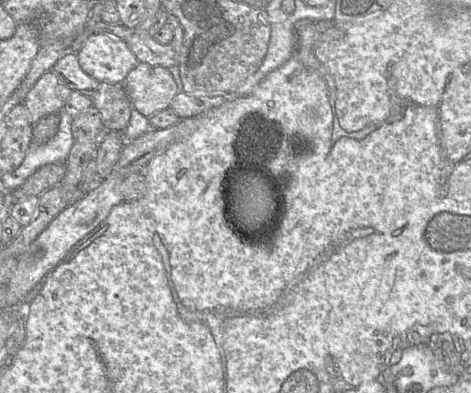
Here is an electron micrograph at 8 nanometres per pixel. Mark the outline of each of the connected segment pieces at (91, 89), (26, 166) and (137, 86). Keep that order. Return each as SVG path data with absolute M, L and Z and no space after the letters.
M75 52L64 53L54 65L53 72L60 83L90 99L93 98L100 83L81 68Z
M63 108L58 112L60 123L57 134L45 144L32 141L22 164L13 172L4 173L1 180L11 191L19 188L40 167L50 163L66 163L74 144L71 130L73 117Z
M143 62L128 73L123 85L133 108L146 117L168 109L179 93L169 69Z

